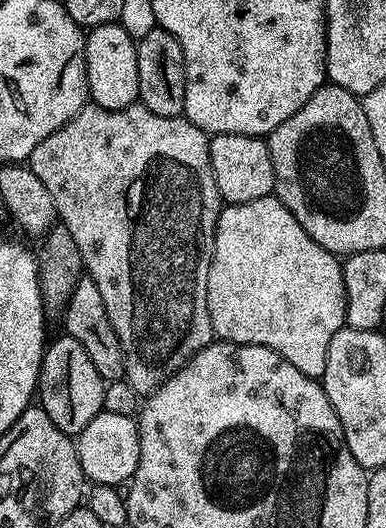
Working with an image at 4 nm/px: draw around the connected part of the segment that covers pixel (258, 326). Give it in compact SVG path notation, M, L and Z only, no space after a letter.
M276 196L254 199L250 203L225 204L221 208L220 218L216 224L210 275L206 283L206 303L210 311L213 334L221 341L233 341L239 345L265 345L274 351L278 351L278 355L282 355L282 359L286 359L286 363L294 363L294 367L298 367L298 371L302 371L302 375L317 379L323 378L326 371L326 355L330 355L330 339L334 339L334 335L340 329L345 328L343 270L341 258L337 254L326 251L326 247L314 243L314 239L310 239L310 235L306 235L302 223L298 223L298 219L294 219L294 215L290 215L288 208Z

